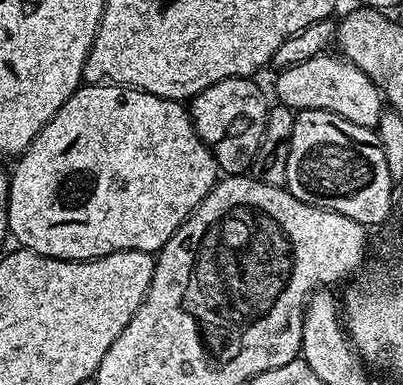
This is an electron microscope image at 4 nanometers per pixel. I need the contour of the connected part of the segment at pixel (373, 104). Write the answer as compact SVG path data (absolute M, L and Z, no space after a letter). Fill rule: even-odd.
M325 52L306 60L303 64L294 64L288 70L279 71L276 78L276 94L279 105L289 106L293 112L301 110L332 110L338 116L369 128L379 127L380 118L386 109L386 99L380 89L358 68L343 56Z

